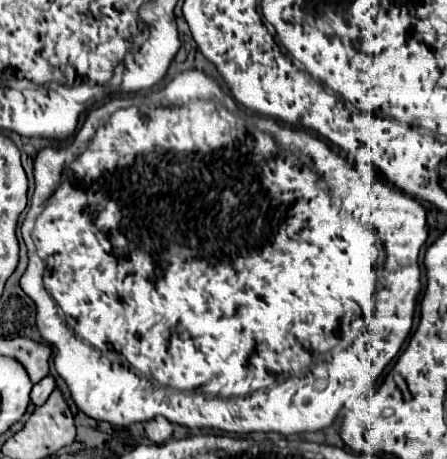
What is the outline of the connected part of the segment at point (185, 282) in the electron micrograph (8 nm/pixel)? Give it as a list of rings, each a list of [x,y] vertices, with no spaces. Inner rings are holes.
[[[197,69],[177,75],[165,88],[170,88],[170,99],[166,99],[164,91],[156,91],[146,97],[130,99],[130,101],[138,101],[138,105],[126,103],[122,105],[122,109],[114,109],[114,113],[110,113],[110,117],[106,117],[106,121],[98,125],[98,133],[90,137],[88,149],[86,145],[80,145],[82,141],[76,137],[72,147],[68,149],[46,147],[38,153],[34,161],[36,189],[32,195],[28,215],[20,229],[24,243],[28,247],[30,261],[26,273],[20,279],[20,287],[36,303],[36,325],[44,341],[50,343],[54,349],[54,367],[58,375],[68,383],[80,411],[84,411],[92,419],[108,421],[118,427],[128,427],[138,421],[146,423],[156,415],[164,415],[172,423],[186,425],[190,429],[210,427],[236,435],[244,435],[252,431],[264,431],[264,433],[276,431],[276,433],[292,435],[302,431],[326,429],[336,419],[344,401],[357,395],[369,393],[371,396],[370,394],[375,393],[376,390],[366,391],[366,389],[376,385],[380,373],[398,355],[404,339],[412,329],[414,305],[420,293],[418,253],[428,237],[424,229],[426,211],[420,201],[402,193],[396,187],[390,187],[386,181],[382,183],[380,179],[374,179],[372,183],[368,179],[362,179],[342,157],[332,153],[328,145],[318,137],[304,131],[284,129],[272,119],[248,115],[248,111],[238,105],[229,93],[224,93],[213,78]],[[254,167],[262,167],[262,177],[256,179],[256,185],[254,185]],[[112,355],[116,355],[124,363],[114,365],[110,361]]]

